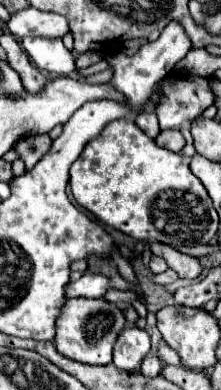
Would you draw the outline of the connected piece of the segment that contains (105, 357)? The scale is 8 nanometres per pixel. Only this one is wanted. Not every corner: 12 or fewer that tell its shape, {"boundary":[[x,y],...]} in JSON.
{"boundary":[[98,297],[66,299],[54,347],[88,365],[112,363],[126,317]]}

